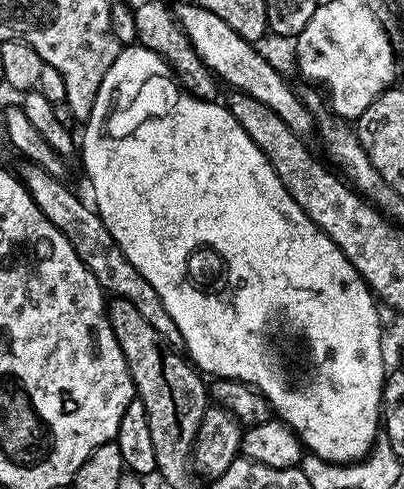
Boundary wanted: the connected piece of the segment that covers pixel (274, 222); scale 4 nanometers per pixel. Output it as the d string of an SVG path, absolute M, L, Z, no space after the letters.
M136 43L122 47L115 62L111 62L111 70L107 70L103 86L99 86L99 94L95 94L95 106L91 106L91 114L84 121L83 128L85 133L79 136L79 156L81 152L89 184L93 187L95 210L101 215L111 238L115 238L119 250L123 250L127 262L131 262L135 270L155 286L155 294L159 294L167 314L175 318L175 326L179 326L179 334L183 334L188 359L202 373L210 372L210 377L239 380L262 392L276 419L293 429L304 447L319 458L335 464L351 464L368 456L381 428L381 395L387 375L378 301L339 246L335 246L335 242L331 242L331 238L327 238L327 234L323 234L323 230L303 214L295 198L287 194L279 174L275 174L263 150L255 146L247 130L243 130L243 126L239 126L237 119L229 113L228 107L221 102L195 98L177 83L177 77L166 60L159 58L155 50L147 50Z

